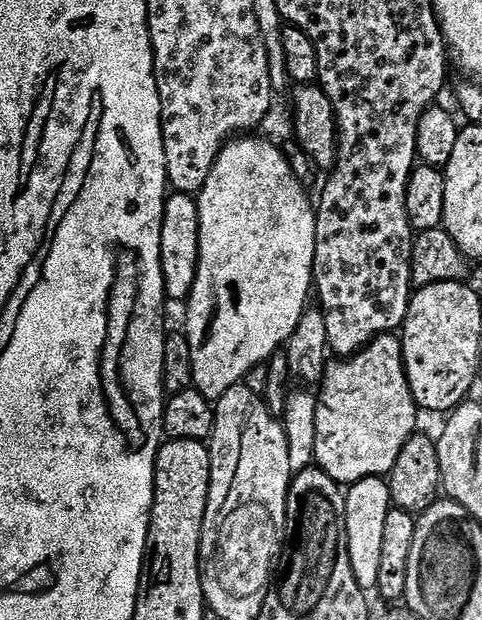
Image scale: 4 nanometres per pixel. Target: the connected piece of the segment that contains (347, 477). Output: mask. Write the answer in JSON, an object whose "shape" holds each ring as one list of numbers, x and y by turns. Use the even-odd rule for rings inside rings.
{"shape":[[397,333,380,334,358,353,331,361,316,394,318,407,315,418,314,462,317,469,324,471,330,479,339,484,353,484,365,478,389,475,410,437,407,434,348,434,348,392,350,396,368,396,368,400,374,400,370,404,364,404,366,398,354,398,352,408,366,408,370,414,374,410,382,410,382,406,392,404,392,408,398,410,394,414,398,414,396,418,400,420,404,418,400,410,404,410,406,406,408,391,410,385,406,379,406,365,402,359,402,340],[354,378,358,378,358,382,352,382]]}

